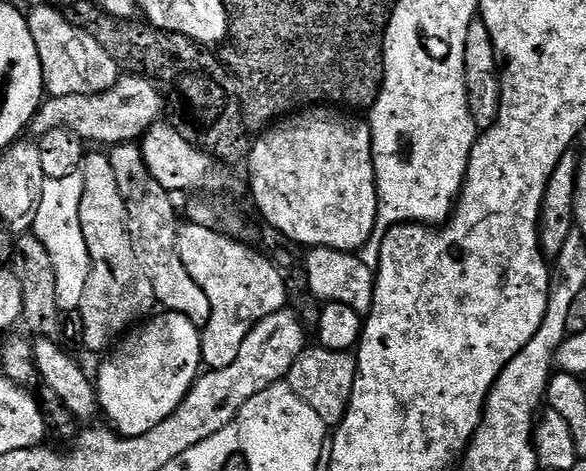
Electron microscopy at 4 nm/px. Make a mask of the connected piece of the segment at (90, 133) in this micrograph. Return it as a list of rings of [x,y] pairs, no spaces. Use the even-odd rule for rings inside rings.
[[[129,72],[117,77],[116,82],[106,91],[90,95],[49,96],[41,104],[30,126],[33,138],[41,139],[55,129],[68,130],[84,143],[97,141],[100,147],[115,147],[139,142],[140,136],[147,134],[161,120],[160,112],[166,109],[166,97],[156,81]],[[156,121],[156,122],[155,122]],[[108,145],[108,146],[104,146]]]

